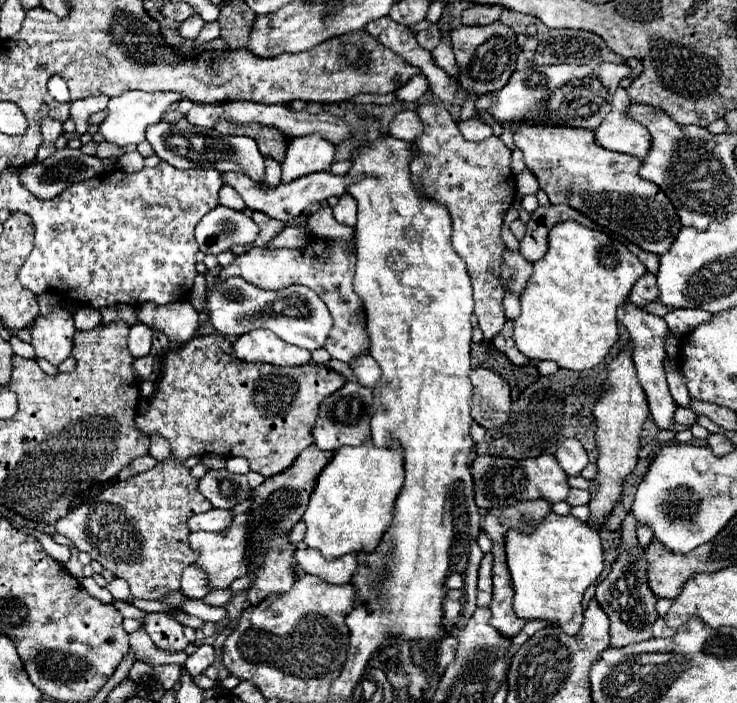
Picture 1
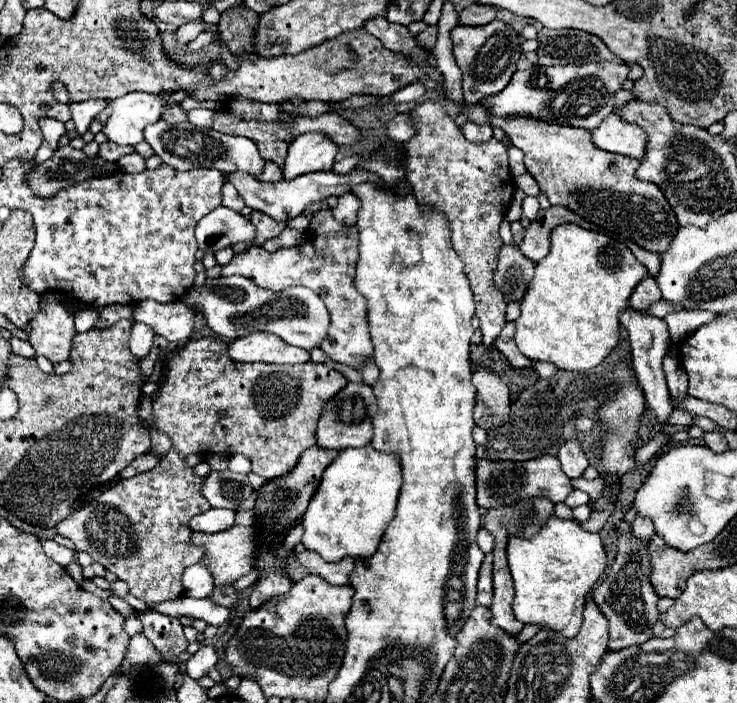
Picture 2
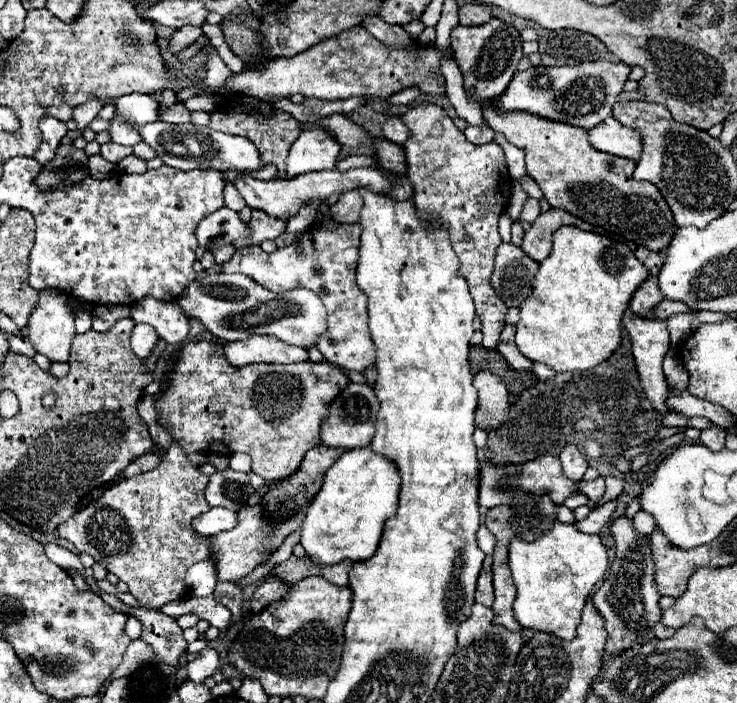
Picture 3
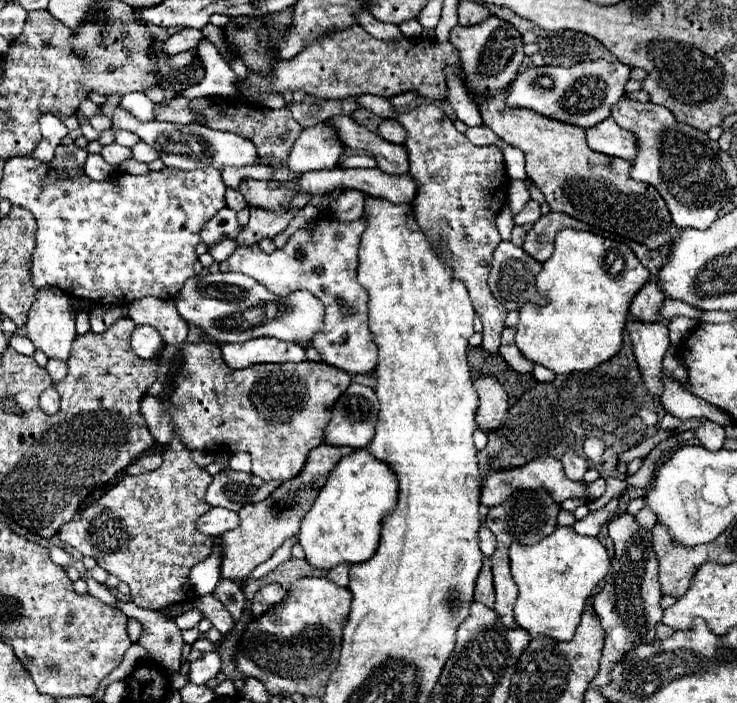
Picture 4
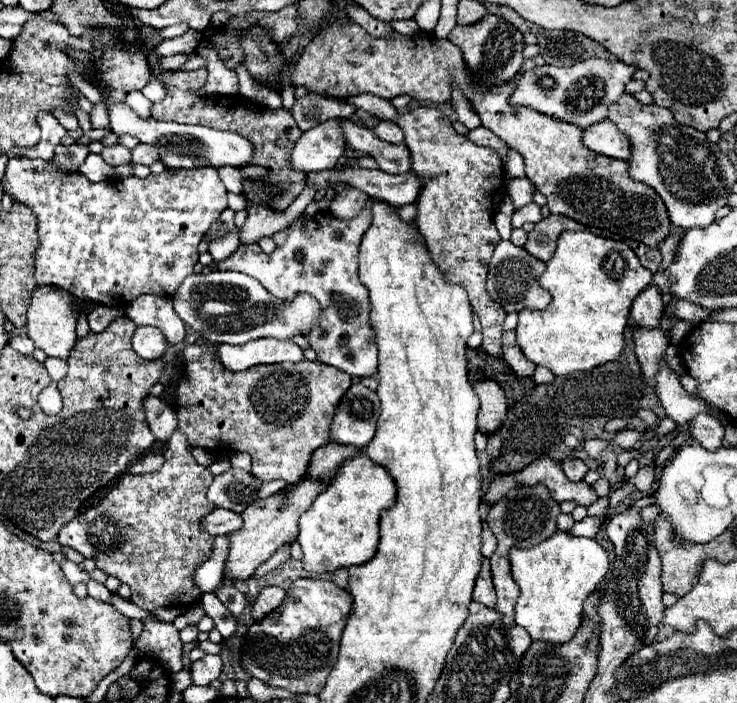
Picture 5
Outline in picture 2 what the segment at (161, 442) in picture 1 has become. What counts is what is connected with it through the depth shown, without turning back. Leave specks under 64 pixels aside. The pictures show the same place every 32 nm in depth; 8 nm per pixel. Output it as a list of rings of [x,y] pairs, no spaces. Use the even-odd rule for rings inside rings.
[[[150,432],[152,436],[152,454],[162,458],[164,454],[168,454],[168,450],[172,448],[172,442],[168,436],[164,436],[162,432]]]

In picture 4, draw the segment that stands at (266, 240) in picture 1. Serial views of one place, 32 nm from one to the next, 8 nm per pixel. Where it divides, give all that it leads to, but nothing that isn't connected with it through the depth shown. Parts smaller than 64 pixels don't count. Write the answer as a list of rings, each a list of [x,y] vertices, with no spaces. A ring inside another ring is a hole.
[[[250,208],[250,222],[244,226],[240,236],[236,238],[238,246],[252,246],[264,238],[274,238],[284,232],[288,222],[292,220],[292,212],[288,214],[272,214],[262,208]]]

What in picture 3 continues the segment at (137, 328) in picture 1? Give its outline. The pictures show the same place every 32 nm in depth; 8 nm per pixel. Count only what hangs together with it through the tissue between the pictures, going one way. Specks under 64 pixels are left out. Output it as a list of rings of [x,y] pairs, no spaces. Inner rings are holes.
[[[136,324],[134,330],[132,330],[132,338],[130,338],[132,352],[138,358],[148,358],[150,352],[154,350],[154,346],[156,346],[156,340],[158,340],[158,334],[156,334],[156,330],[152,326]]]

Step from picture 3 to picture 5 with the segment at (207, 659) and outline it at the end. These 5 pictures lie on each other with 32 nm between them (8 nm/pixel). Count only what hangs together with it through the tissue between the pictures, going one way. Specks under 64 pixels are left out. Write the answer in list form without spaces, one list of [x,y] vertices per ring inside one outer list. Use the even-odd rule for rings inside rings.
[[[206,654],[202,660],[196,660],[190,666],[192,680],[198,686],[208,686],[212,680],[220,676],[220,670],[222,670],[222,660],[218,654]]]

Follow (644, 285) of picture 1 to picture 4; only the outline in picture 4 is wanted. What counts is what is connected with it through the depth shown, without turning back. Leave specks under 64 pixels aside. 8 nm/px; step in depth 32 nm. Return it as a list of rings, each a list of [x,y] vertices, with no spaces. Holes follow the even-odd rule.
[[[650,280],[650,284],[646,284],[644,290],[638,292],[638,296],[632,300],[630,304],[630,312],[636,320],[642,322],[656,322],[658,320],[658,308],[664,300],[664,292],[660,290],[660,286],[656,284],[656,280]]]

